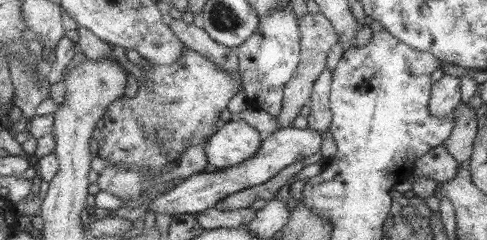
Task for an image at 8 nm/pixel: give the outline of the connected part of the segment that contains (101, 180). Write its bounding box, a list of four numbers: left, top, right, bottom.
[96,47,242,205]

